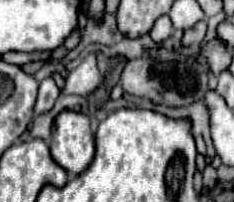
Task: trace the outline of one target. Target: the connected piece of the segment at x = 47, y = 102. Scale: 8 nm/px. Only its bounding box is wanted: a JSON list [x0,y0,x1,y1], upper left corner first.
[34,78,60,116]

